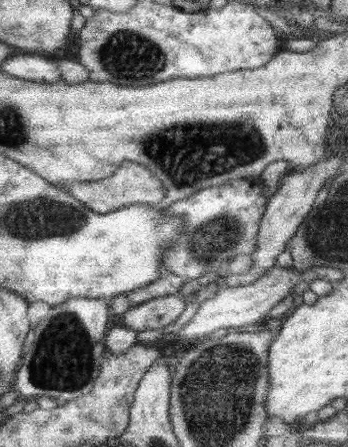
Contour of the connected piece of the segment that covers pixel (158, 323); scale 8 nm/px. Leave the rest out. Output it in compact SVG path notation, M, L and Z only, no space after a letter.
M174 294L145 301L143 304L131 306L122 317L122 326L131 330L161 331L166 325L174 323L184 309L188 298Z

